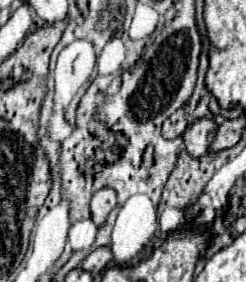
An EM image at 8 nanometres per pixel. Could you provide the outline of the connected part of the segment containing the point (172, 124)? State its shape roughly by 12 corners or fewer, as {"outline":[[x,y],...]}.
{"outline":[[175,111],[161,133],[165,139],[175,139],[187,129],[185,111]]}

